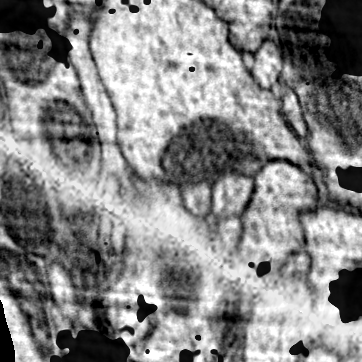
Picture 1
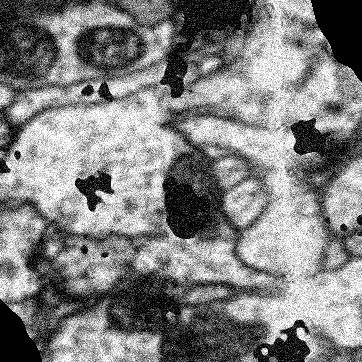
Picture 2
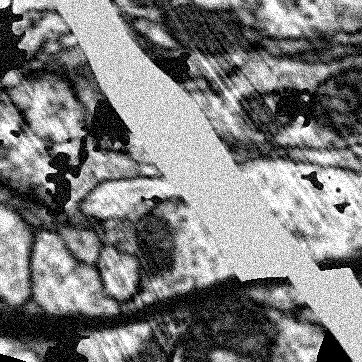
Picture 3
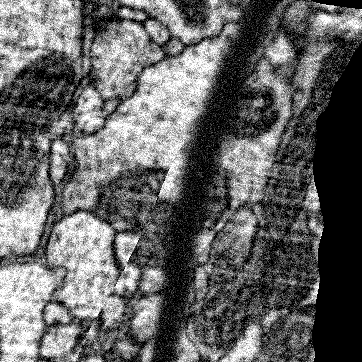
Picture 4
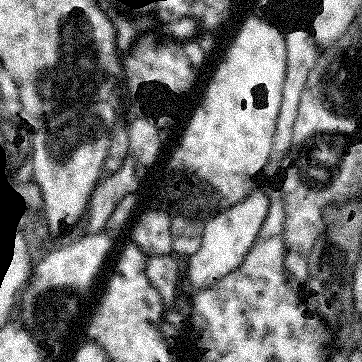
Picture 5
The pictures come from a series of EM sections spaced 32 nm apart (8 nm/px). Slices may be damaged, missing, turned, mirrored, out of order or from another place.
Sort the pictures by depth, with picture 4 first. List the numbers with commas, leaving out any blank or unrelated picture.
4, 1, 2, 5, 3

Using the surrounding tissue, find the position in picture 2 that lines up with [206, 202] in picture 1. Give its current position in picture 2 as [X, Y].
[240, 175]

